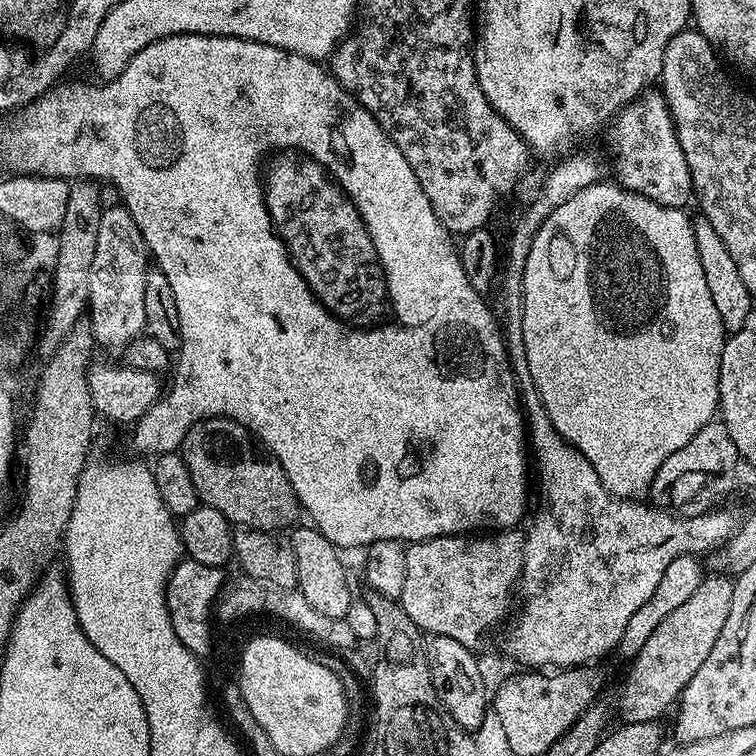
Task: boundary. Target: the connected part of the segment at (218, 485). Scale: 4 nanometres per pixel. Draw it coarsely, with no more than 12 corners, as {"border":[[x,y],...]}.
{"border":[[223,416],[179,451],[201,501],[279,533],[300,499],[276,457]]}

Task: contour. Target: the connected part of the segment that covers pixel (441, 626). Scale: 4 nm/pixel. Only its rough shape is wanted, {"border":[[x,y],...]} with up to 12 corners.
{"border":[[523,531],[404,549],[398,602],[479,649],[507,614]]}

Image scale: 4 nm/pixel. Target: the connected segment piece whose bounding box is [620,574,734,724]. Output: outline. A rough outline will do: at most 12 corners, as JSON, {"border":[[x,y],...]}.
{"border":[[708,574],[646,638],[620,692],[623,723],[659,721],[730,618]]}

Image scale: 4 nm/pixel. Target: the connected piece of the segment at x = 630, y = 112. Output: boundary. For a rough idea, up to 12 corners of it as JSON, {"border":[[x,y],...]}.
{"border":[[663,91],[611,121],[619,183],[687,209],[690,166]]}

